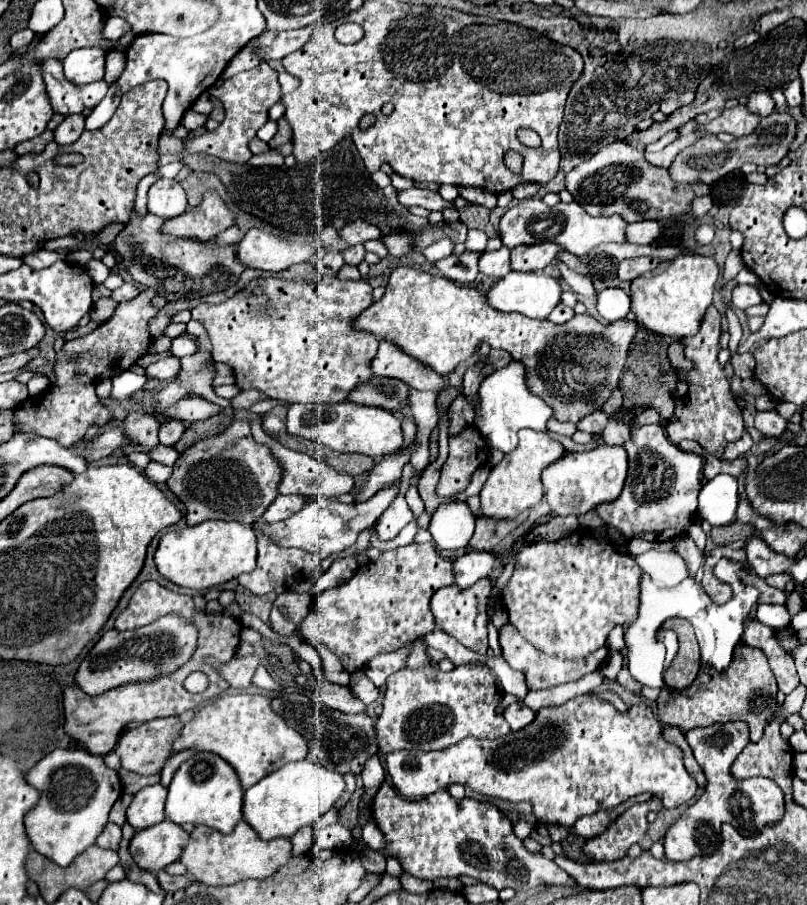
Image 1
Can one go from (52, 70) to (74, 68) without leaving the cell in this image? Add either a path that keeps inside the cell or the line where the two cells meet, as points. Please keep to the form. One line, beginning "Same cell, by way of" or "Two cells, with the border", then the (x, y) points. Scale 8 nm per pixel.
Two cells, with the border (61, 61), (64, 69), (64, 76), (69, 81), (72, 81), (77, 85), (86, 85), (103, 80)

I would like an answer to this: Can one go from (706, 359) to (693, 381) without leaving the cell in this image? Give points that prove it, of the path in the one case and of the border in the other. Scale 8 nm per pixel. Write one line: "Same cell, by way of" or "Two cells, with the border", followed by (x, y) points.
Same cell, by way of (703, 373)

